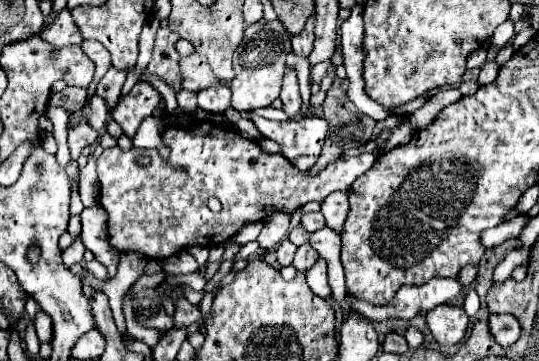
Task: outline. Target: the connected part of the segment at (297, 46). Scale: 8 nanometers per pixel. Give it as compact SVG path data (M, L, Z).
M308 17L304 29L292 35L292 49L296 51L296 55L308 57L312 51L312 39L314 39L314 17Z

